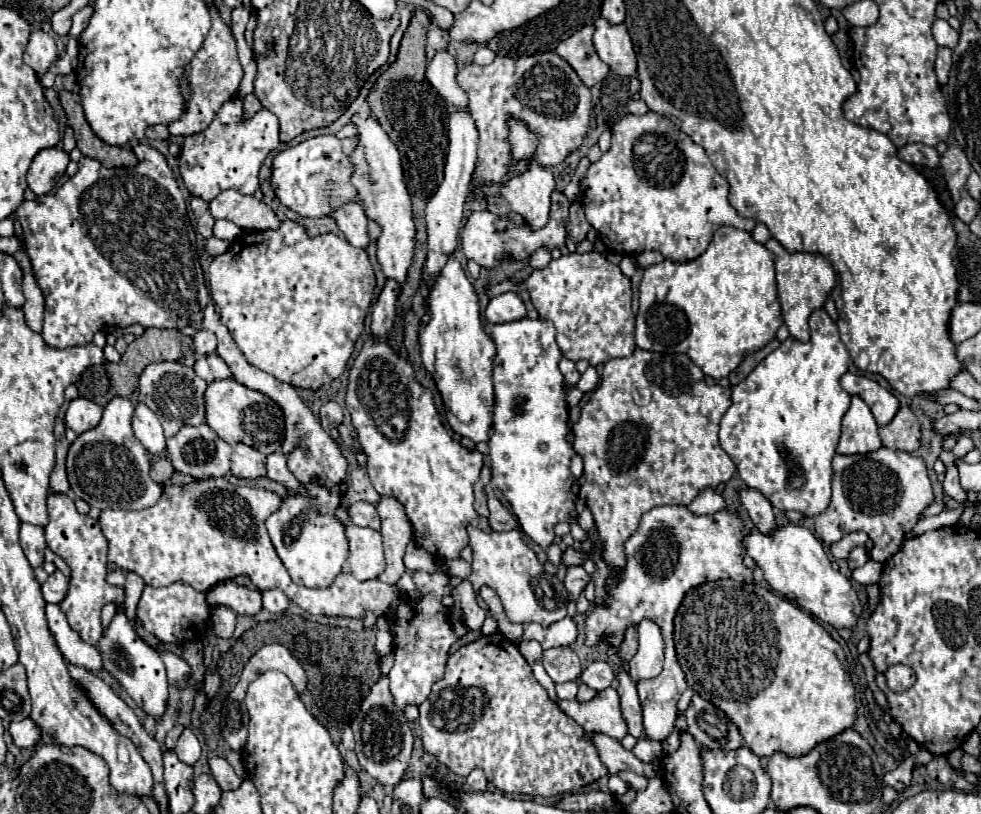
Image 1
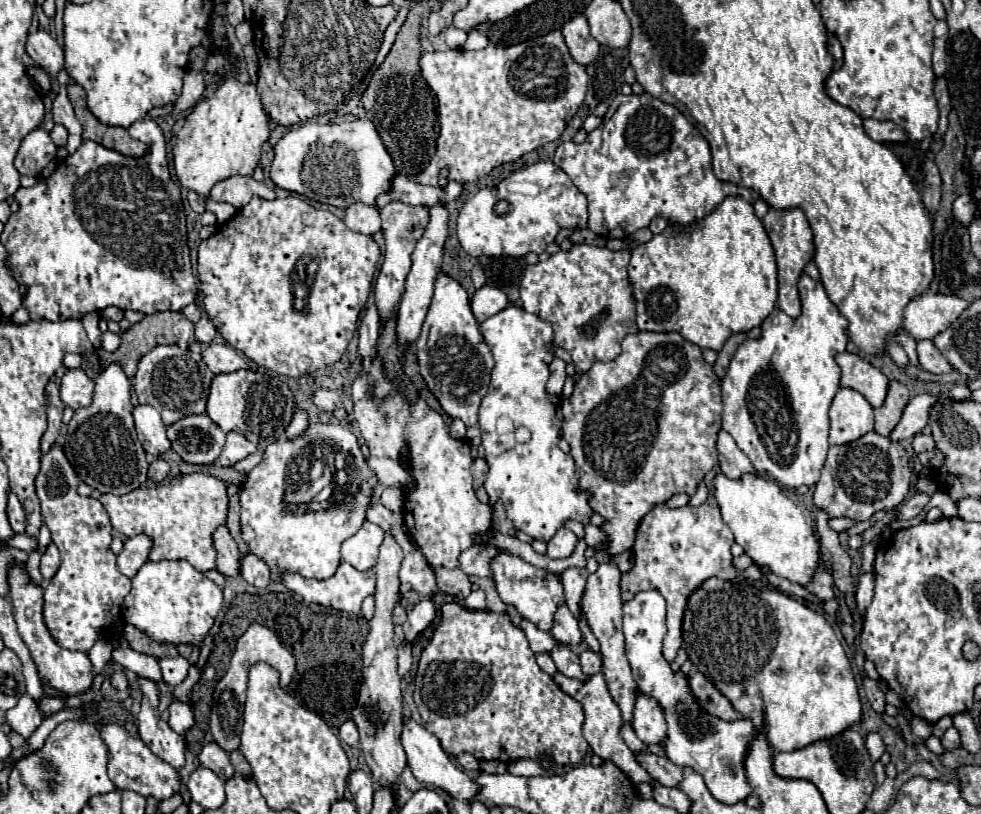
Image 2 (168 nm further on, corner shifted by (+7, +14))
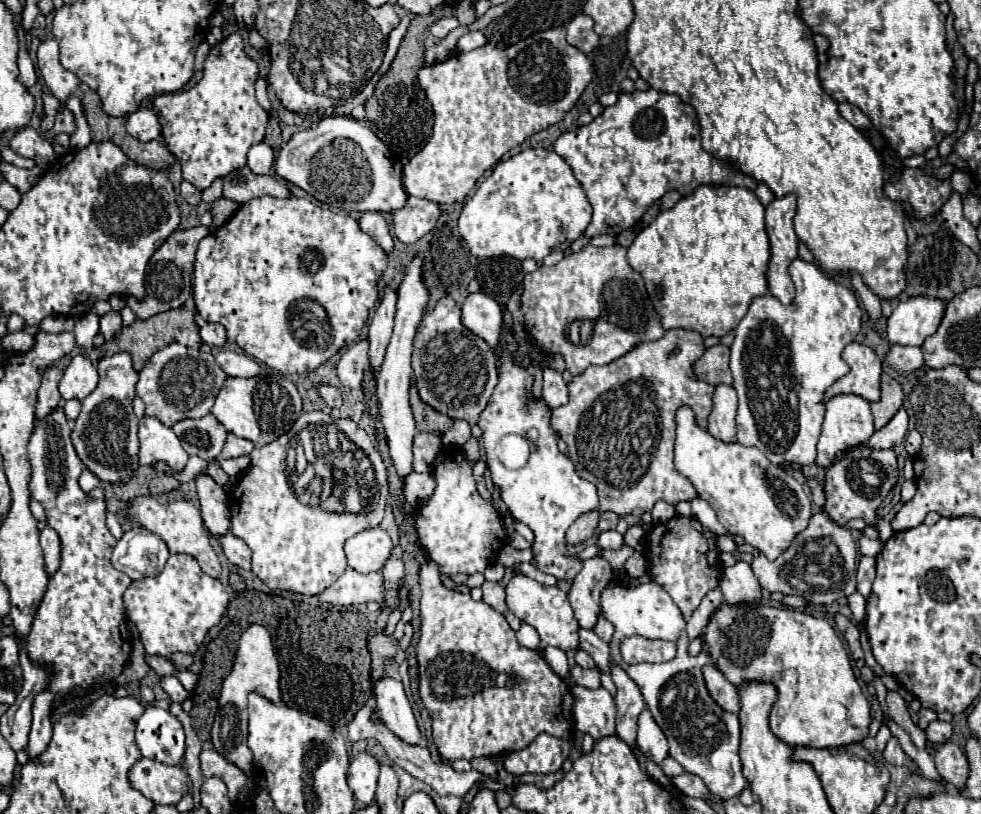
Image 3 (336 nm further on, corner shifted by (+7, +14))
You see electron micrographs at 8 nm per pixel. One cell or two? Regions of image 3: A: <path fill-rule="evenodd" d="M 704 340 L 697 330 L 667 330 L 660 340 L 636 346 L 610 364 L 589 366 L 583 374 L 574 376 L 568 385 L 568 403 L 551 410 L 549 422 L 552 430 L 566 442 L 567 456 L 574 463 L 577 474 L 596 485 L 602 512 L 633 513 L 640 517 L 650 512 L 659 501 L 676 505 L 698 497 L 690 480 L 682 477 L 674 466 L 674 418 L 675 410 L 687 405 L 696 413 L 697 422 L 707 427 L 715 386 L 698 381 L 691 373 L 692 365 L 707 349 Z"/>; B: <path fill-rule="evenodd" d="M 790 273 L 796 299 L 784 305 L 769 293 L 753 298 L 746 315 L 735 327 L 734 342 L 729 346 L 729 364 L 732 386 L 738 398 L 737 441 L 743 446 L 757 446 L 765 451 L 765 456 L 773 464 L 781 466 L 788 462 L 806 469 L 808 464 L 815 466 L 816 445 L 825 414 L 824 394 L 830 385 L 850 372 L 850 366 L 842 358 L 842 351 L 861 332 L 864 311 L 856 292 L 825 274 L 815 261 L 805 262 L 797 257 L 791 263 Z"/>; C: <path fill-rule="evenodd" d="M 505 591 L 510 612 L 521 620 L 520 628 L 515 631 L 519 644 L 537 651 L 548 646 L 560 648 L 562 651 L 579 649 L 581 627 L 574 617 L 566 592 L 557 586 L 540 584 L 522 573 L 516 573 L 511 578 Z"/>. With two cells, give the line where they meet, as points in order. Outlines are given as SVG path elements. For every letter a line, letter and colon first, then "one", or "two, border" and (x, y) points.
A: one
B: one
C: two, border (521, 623), (528, 623), (535, 630), (541, 647)

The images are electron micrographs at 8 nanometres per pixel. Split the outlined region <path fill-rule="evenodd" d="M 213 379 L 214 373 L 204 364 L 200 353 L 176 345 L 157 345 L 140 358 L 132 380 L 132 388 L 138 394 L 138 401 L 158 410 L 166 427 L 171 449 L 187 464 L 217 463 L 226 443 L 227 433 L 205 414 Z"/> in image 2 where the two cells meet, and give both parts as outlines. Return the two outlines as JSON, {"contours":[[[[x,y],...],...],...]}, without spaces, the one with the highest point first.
{"contours":[[[[157,345],[140,358],[132,388],[138,394],[138,401],[158,410],[165,427],[174,424],[184,416],[206,412],[210,384],[214,373],[202,361],[199,353],[179,346]]],[[[205,413],[180,418],[166,427],[166,435],[174,453],[194,465],[217,463],[227,438],[227,433]]]]}

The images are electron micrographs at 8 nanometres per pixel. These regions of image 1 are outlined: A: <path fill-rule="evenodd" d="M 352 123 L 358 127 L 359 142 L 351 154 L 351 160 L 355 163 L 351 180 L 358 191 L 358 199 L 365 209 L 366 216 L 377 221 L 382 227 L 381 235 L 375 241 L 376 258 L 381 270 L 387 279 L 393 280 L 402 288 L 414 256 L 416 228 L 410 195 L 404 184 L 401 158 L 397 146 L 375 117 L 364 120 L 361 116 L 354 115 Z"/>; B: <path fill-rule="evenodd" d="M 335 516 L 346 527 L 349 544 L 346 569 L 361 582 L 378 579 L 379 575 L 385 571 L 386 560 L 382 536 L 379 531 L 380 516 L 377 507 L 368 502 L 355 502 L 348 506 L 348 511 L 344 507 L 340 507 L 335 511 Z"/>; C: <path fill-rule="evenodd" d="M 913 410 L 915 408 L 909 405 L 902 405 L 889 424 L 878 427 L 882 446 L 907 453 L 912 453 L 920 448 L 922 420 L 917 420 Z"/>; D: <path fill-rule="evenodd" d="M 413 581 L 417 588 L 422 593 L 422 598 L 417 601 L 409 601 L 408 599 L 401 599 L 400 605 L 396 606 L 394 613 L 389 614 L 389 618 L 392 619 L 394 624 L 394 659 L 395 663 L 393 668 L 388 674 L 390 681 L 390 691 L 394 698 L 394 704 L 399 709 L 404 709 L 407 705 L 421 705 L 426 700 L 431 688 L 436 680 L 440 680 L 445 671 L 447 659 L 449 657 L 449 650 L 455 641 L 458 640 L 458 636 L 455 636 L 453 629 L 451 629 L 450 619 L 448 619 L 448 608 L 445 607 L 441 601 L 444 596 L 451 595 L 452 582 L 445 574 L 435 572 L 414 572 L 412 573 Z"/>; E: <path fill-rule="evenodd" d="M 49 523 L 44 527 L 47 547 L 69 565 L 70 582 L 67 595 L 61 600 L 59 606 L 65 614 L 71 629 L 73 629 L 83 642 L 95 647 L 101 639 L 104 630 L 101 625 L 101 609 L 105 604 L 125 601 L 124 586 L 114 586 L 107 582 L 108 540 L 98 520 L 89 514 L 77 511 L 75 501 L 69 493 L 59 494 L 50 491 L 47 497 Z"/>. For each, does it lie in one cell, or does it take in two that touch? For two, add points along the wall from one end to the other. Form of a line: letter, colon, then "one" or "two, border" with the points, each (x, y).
A: one
B: two, border (348, 511), (348, 516), (355, 524), (378, 530)
C: one
D: one
E: one

